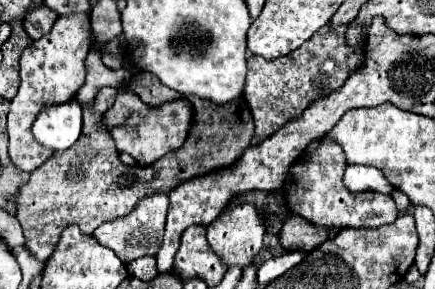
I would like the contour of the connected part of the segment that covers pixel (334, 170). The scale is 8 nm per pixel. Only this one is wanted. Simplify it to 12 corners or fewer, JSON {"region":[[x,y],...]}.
{"region":[[328,136],[296,160],[286,206],[316,228],[378,228],[390,196],[344,186],[346,154]]}

